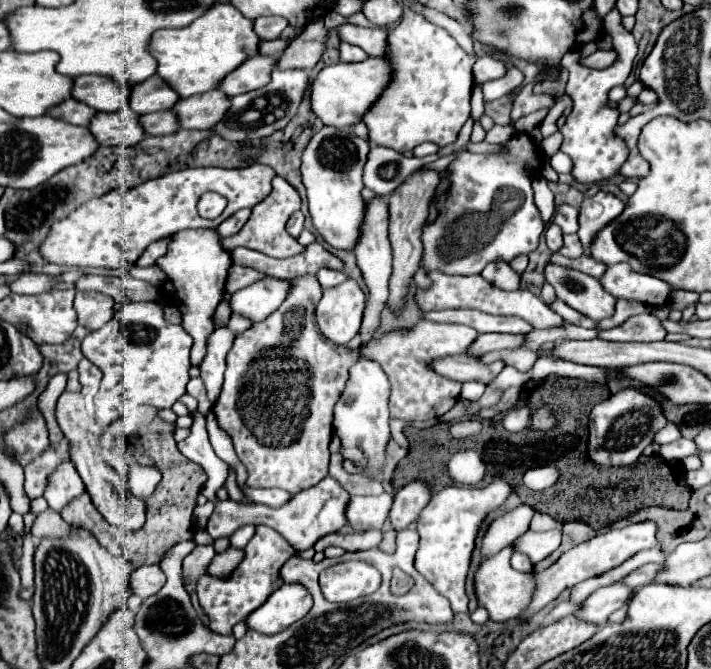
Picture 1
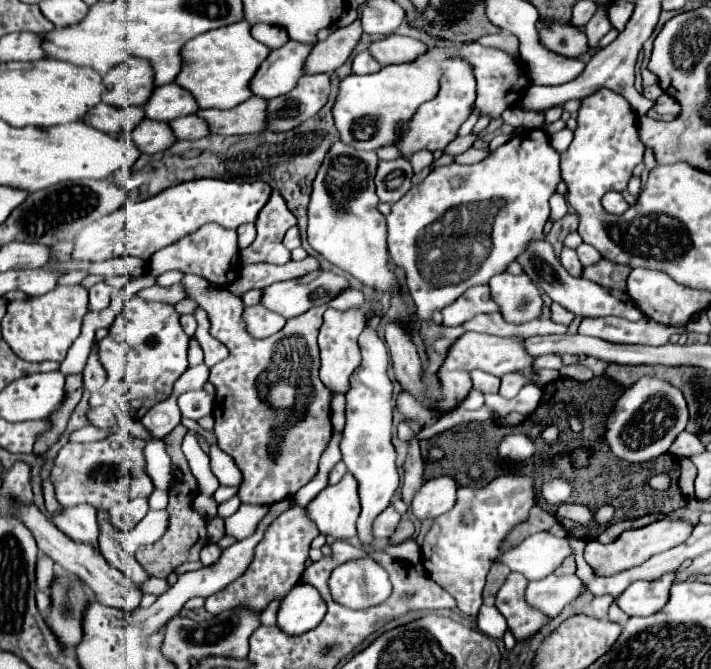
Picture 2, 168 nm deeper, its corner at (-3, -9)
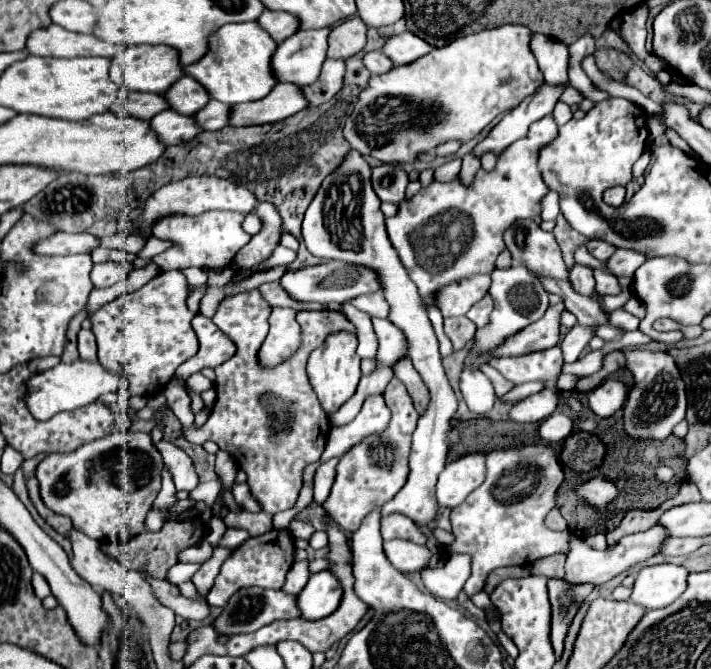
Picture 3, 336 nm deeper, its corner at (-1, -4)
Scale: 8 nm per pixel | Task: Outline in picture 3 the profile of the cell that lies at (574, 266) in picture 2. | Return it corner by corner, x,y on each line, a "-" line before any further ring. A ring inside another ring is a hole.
573,264
573,268
569,270
569,280
571,286
583,294
583,296
593,296
595,294
595,280
593,280
593,270
589,270
583,264

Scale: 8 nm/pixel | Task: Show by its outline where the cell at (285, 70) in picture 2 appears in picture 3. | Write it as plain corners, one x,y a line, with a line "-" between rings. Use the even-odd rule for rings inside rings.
331,28
297,30
281,42
271,58
271,72
277,82
297,86
313,84
319,76
321,64
327,58
327,36

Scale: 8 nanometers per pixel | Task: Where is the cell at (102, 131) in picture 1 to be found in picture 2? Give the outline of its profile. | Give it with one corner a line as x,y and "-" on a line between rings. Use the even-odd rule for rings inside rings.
145,119
139,129
133,129
131,133
123,135
133,139
133,143
143,151
143,153
159,153
169,149
175,143
175,133
171,131
169,123
165,121
153,121
153,119

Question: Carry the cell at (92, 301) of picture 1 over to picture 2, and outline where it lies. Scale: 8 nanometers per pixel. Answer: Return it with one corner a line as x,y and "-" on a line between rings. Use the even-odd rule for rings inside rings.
103,281
95,283
89,289
89,309
105,309
109,305
111,291
113,291
113,287
107,285
107,283
103,283

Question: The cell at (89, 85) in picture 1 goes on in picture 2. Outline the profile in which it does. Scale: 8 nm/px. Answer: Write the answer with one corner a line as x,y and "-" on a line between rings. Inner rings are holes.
127,57
119,65
115,65
105,77
105,93
103,103
127,107
127,105
145,105
151,97
153,83
153,67
147,59

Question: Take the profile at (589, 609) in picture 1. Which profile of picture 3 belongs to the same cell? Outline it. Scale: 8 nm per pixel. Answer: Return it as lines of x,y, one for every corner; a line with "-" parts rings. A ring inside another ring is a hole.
657,564
657,566
645,566
639,570
631,602
641,604
647,610
653,608
665,608
669,602
677,600
677,596
685,590
687,570
677,564

